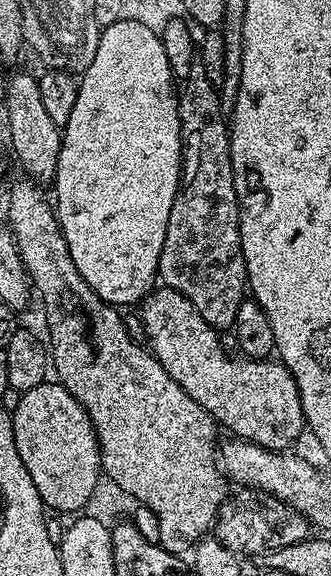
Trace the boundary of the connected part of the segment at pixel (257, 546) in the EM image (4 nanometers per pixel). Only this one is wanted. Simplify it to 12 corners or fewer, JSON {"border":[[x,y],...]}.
{"border":[[241,487],[214,536],[253,558],[309,538],[310,521],[277,496]]}

